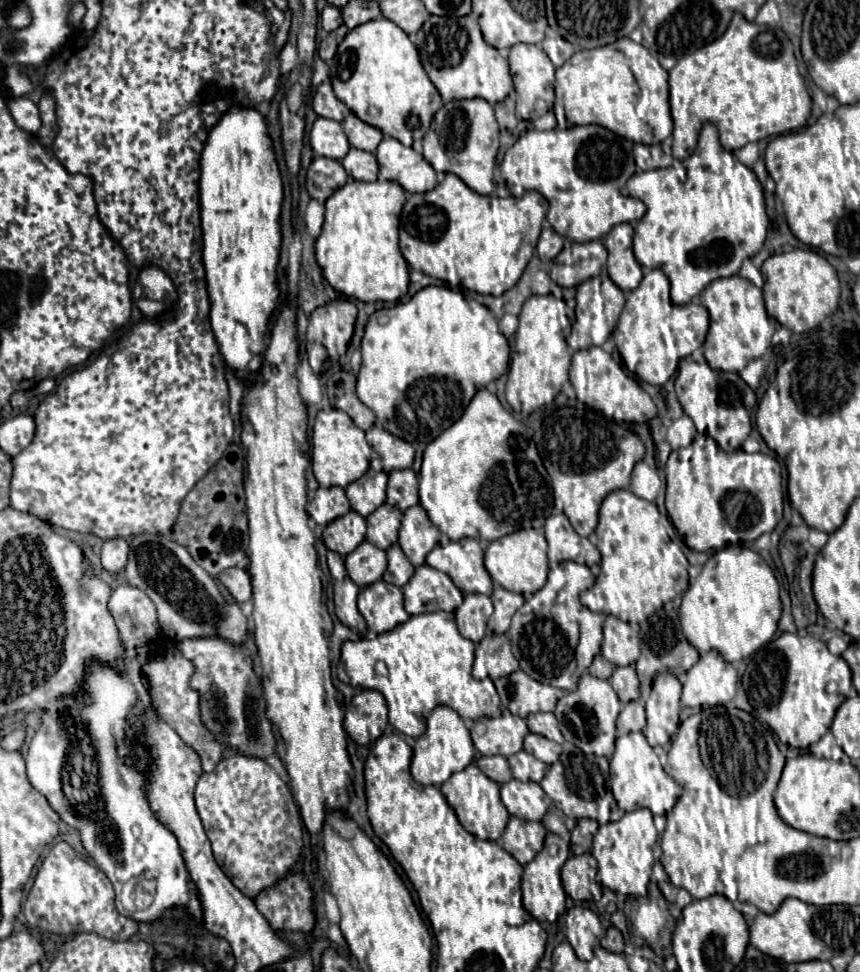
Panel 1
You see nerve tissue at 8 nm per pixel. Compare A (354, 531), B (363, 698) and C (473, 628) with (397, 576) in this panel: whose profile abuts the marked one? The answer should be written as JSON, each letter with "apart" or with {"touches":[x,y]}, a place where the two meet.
{"A":"apart","B":"apart","C":"apart"}

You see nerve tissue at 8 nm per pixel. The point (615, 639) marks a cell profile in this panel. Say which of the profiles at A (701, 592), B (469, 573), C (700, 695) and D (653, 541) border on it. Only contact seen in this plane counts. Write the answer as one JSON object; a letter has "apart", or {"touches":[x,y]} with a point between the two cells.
{"A":"apart","B":"apart","C":"apart","D":{"touches":[614,615]}}

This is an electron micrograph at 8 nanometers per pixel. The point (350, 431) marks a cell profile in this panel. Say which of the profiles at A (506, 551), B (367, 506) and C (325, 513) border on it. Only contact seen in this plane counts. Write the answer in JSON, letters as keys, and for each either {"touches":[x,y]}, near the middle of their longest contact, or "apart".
{"A":"apart","B":{"touches":[357,479]},"C":{"touches":[332,485]}}

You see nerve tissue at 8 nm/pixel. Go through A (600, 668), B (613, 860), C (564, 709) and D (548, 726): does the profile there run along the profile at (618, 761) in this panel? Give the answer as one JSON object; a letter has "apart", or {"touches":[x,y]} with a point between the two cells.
{"A":"apart","B":{"touches":[652,816]},"C":{"touches":[613,749]},"D":"apart"}

